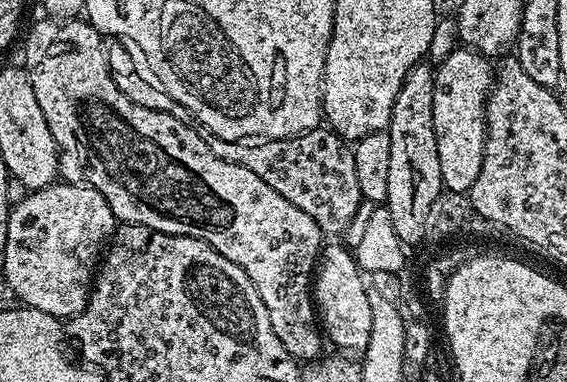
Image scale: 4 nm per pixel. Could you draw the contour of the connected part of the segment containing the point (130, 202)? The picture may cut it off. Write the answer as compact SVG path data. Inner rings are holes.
M49 16L42 17L42 19L42 22L37 22L30 28L29 35L25 38L23 69L31 80L31 88L35 88L35 100L39 100L39 108L43 108L43 116L47 119L47 128L51 128L51 136L55 136L60 177L70 184L84 184L98 190L103 196L103 200L107 200L118 223L146 226L168 234L191 236L211 244L211 248L215 248L220 254L227 256L227 260L239 264L239 268L243 268L243 272L247 272L251 284L255 284L255 292L259 292L259 300L263 300L263 304L267 308L267 316L271 316L271 328L275 328L275 336L279 336L279 344L283 344L283 348L287 348L290 356L305 364L322 357L323 331L319 325L317 307L314 306L315 271L318 268L319 255L323 249L323 235L319 224L315 224L315 220L311 220L311 216L307 216L307 212L303 212L303 208L295 208L295 204L291 204L291 200L283 200L283 196L279 196L279 192L275 192L275 188L271 188L271 184L259 180L259 176L255 176L255 172L251 172L251 168L243 168L243 164L235 164L231 160L223 160L223 156L215 156L215 152L211 152L211 148L205 143L204 137L200 133L197 135L192 130L194 127L190 123L175 120L175 116L167 116L167 112L155 112L151 108L143 108L139 104L127 100L127 96L123 96L123 92L119 92L119 84L115 84L115 80L111 76L111 68L105 51L106 39L95 27L90 26L88 21L54 20Z

